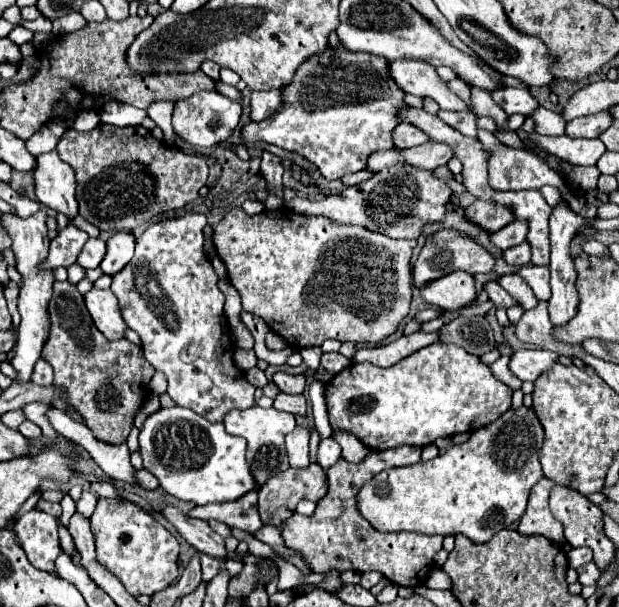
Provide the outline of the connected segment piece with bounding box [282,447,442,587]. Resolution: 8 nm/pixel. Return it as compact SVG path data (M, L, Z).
M398 447L382 453L370 453L366 461L362 461L362 465L350 465L348 461L340 459L334 467L326 471L330 491L318 503L316 513L312 517L294 513L286 521L282 529L284 545L300 553L312 573L324 573L328 569L338 569L340 573L348 569L358 573L380 571L386 579L390 579L396 585L422 585L434 567L434 553L442 549L442 537L426 537L418 533L378 533L376 529L370 529L370 523L364 521L356 509L356 493L362 487L362 483L366 483L382 469L418 463L420 453L422 449Z

